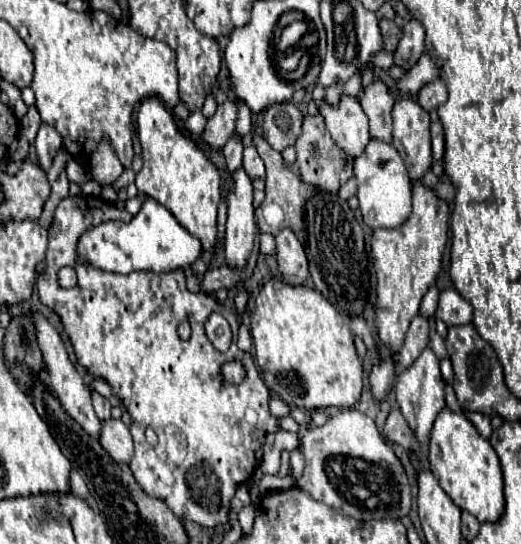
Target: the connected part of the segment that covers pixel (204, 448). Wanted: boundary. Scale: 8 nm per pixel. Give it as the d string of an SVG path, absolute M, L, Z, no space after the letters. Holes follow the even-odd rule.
M67 196L59 202L55 210L53 224L49 228L49 248L47 248L47 268L37 277L36 290L40 301L49 306L55 314L59 314L65 332L75 348L77 362L83 364L93 378L103 378L113 388L127 408L133 420L133 442L135 452L129 462L129 468L139 482L139 486L153 498L161 498L177 518L193 520L207 528L221 528L227 526L227 510L229 500L233 498L239 484L247 482L253 470L261 464L263 458L263 444L265 434L279 430L277 418L269 414L269 390L263 384L253 360L249 354L237 348L237 328L239 320L237 314L225 308L209 294L191 294L185 288L185 274L183 270L173 272L131 272L131 274L113 274L103 272L87 264L77 262L75 244L77 238L83 234L85 226L93 226L105 220L123 220L129 222L133 216L127 210L119 210L109 202L99 202L93 196ZM63 266L71 266L77 272L77 286L61 288L57 282L57 272ZM211 312L219 312L227 318L233 330L233 342L227 352L219 352L207 340L203 324ZM181 320L191 324L191 338L181 342L177 336L177 326ZM237 360L245 368L245 378L241 384L227 384L221 376L221 366L225 362ZM147 428L151 428L159 442L151 446L145 438ZM165 454L179 454L177 460L165 458Z

